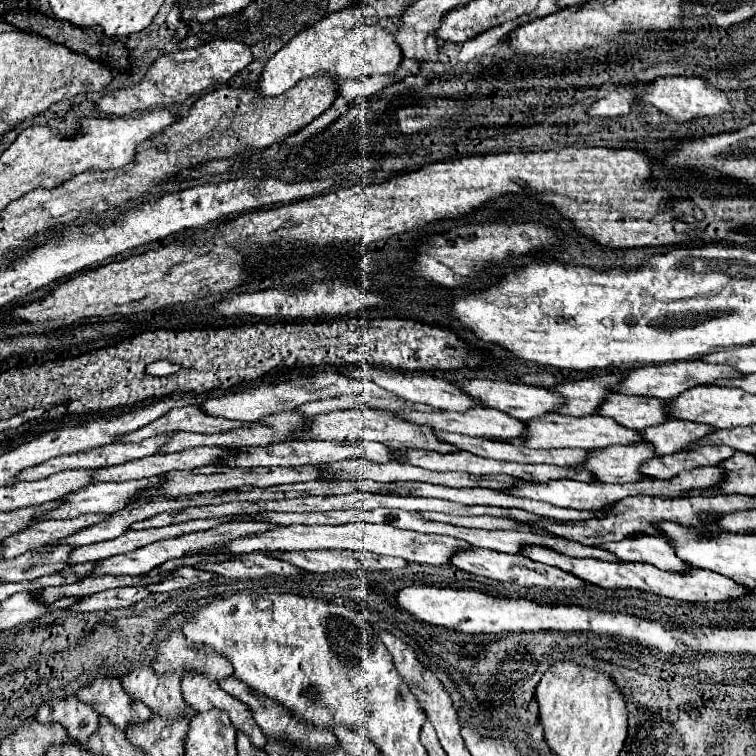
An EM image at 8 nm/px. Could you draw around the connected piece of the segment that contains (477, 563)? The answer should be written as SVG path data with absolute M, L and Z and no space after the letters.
M474 547L472 553L458 553L456 557L452 557L450 561L452 565L468 571L468 573L474 573L474 575L482 575L482 577L488 577L488 579L494 579L494 581L500 581L500 583L514 583L514 585L520 585L520 587L544 587L544 589L584 589L586 587L586 581L574 577L572 573L566 573L562 569L554 569L550 565L544 565L544 563L536 563L532 559L526 559L522 555L508 555L508 553L500 553L500 551L490 551L490 549L478 549Z

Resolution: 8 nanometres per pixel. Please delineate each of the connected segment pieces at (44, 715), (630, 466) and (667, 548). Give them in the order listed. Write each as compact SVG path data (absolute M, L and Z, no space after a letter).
M66 697L52 701L52 705L44 705L36 719L44 725L60 723L68 731L68 737L80 745L84 745L98 731L98 713L90 705L80 703L76 697Z
M640 443L640 445L612 445L608 449L598 449L592 455L592 461L588 461L586 467L590 473L596 473L600 481L604 483L638 483L646 479L646 475L640 471L642 463L656 457L652 443Z
M642 535L634 537L628 541L618 541L618 543L604 543L604 549L612 551L618 555L622 561L640 561L640 563L650 563L662 571L672 571L672 573L686 573L690 569L688 561L682 561L676 555L676 547L664 539L664 537L652 537L652 535Z

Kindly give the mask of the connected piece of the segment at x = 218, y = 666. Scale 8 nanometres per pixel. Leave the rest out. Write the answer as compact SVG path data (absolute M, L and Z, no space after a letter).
M172 633L160 647L160 655L152 661L154 671L182 671L182 675L194 671L210 677L212 681L222 681L232 677L232 665L228 665L226 657L220 653L212 653L212 649L192 649L182 633Z

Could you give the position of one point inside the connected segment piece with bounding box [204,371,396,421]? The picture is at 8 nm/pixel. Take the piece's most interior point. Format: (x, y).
(252, 404)

